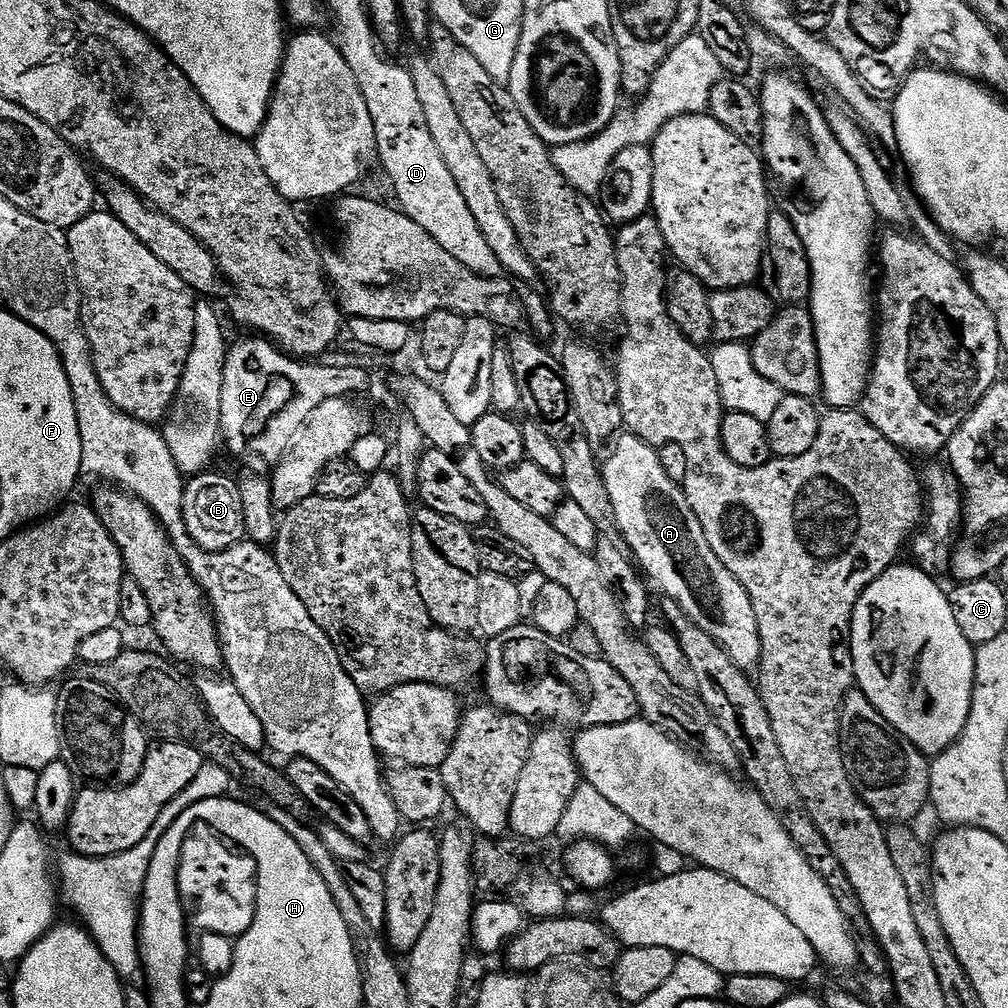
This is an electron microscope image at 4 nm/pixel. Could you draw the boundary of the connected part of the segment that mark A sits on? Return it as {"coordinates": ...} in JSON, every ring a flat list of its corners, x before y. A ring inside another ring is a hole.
{"coordinates":[[620,434,615,437,612,446,612,453,603,457,602,471,604,485,610,494,612,519,615,527,620,527,620,532,624,535,623,543,627,551,634,557,643,575,649,581,652,579,664,591,663,595,667,599,678,602,684,613,695,624,702,626,702,630,706,630,706,634,710,634,710,638,714,638,714,642,718,642,718,646,722,646,722,650,726,650,730,658,734,658,738,667,745,670,755,669,760,663,760,635,750,594,742,586,742,582,738,582,738,578,734,578,734,574,730,574,730,570,726,570,726,566,718,562,718,554,710,550,710,542,706,542,702,522,698,522,694,510,690,510,690,502,683,487,676,484,674,478,667,476,666,470,662,470,659,451,642,438]]}

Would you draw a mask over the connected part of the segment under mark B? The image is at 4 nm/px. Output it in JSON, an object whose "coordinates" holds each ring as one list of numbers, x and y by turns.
{"coordinates":[[216,471,202,472,185,483,182,489,184,501,179,509,186,518,186,530,190,538,194,538,194,542,207,552,225,552,228,548,237,547,245,539,240,485,233,477,231,480]]}

